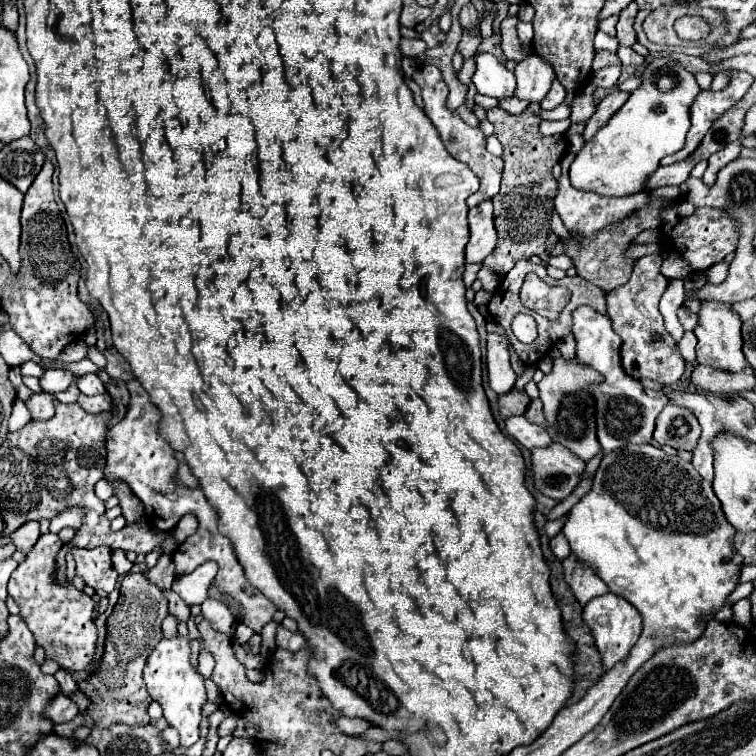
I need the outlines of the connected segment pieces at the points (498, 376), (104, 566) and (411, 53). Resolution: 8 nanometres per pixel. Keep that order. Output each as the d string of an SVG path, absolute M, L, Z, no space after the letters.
M490 332L488 334L488 344L486 344L486 358L488 358L488 378L490 378L490 388L496 394L506 394L514 388L516 374L510 366L510 352L508 352L508 340L502 334Z
M98 546L92 550L70 548L70 554L76 558L78 576L90 582L90 588L112 592L118 580L118 572L112 566L112 550L108 546Z
M402 38L400 40L400 50L408 58L418 58L426 50L426 42L424 40L416 40L416 38Z

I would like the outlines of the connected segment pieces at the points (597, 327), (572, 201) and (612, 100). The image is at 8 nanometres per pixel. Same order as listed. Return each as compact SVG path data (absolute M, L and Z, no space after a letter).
M580 306L574 312L572 334L576 336L576 342L578 342L576 350L580 350L576 356L584 364L596 368L604 376L602 384L592 386L594 398L598 400L598 440L600 440L604 452L620 450L628 444L650 442L656 418L662 412L662 408L668 404L668 398L664 396L664 392L648 390L648 394L646 394L644 386L622 370L620 338L612 332L612 324L610 324L608 316L600 314L598 310L594 310L590 306Z
M566 152L564 160L560 160L562 174L558 178L558 194L554 196L556 212L560 214L560 218L562 218L562 222L564 222L564 226L568 230L578 230L578 232L584 232L584 234L600 232L600 228L606 228L608 224L614 224L614 222L622 220L624 216L632 214L634 210L642 208L642 206L645 206L650 201L650 194L647 191L618 198L602 198L602 196L596 196L592 192L580 192L580 190L572 188L570 180L568 180L568 166L570 166L572 160L574 160L572 152Z
M614 88L604 100L600 100L600 104L596 106L594 116L586 122L586 128L584 128L584 132L582 132L584 140L590 140L590 138L608 122L608 118L628 100L628 96L630 96L630 92L624 92L624 90Z

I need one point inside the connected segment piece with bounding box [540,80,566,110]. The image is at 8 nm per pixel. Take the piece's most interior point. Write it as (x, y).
(555, 97)

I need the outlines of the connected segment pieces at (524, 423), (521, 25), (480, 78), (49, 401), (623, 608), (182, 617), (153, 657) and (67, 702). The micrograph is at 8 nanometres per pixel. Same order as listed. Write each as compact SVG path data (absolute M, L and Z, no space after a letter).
M524 416L508 418L506 430L518 444L522 444L524 448L530 448L530 450L532 448L546 448L552 444L552 438L548 436L548 432L542 426L528 422Z
M518 22L516 32L518 32L518 38L520 38L522 44L532 42L532 22Z
M478 54L476 56L476 74L474 74L476 90L484 96L492 96L496 100L512 98L516 90L514 72L506 70L504 64L498 62L492 54Z
M32 394L26 400L26 408L30 410L32 420L48 420L54 416L54 396L52 394Z
M612 592L596 596L584 606L584 622L592 630L592 636L602 654L602 662L604 662L606 670L610 670L616 662L620 662L628 656L630 648L636 644L636 640L640 638L640 632L642 632L640 612L628 600L624 600Z
M164 592L164 596L168 598L168 602L170 602L170 610L168 610L168 614L170 616L174 616L176 618L176 622L186 622L188 618L190 618L190 608L182 602L182 598L176 594L176 592Z
M176 636L172 640L162 640L160 644L156 644L156 648L150 652L150 656L146 660L146 666L144 666L144 674L142 676L144 676L144 684L148 688L148 694L152 696L152 700L156 700L162 706L166 722L172 728L178 730L180 740L182 740L180 746L182 748L190 748L192 744L196 744L192 740L198 740L200 738L198 736L198 726L200 726L200 720L202 720L202 706L206 702L206 688L204 688L204 678L198 672L194 672L194 668L190 664L190 642L188 642L188 638Z
M58 692L54 696L54 700L44 708L42 714L44 714L44 718L52 720L54 724L60 724L60 722L70 722L78 714L78 708L68 696Z

